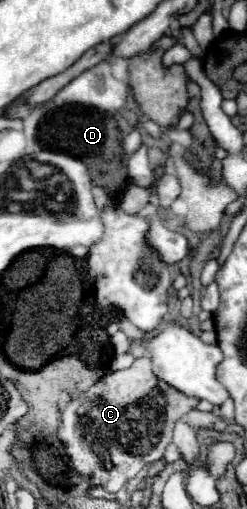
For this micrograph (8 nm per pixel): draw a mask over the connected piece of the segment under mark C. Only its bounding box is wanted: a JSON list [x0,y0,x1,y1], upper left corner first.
[58,357,198,493]

